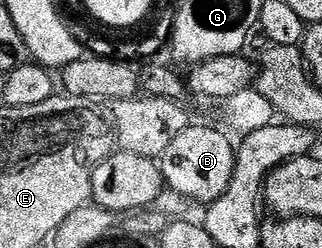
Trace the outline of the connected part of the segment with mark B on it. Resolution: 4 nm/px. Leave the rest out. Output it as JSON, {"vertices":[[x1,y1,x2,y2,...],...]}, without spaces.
{"vertices":[[189,126,166,150,159,161,160,171,164,173,165,185,197,205,213,204,230,186,230,178,236,165,236,148,216,128,196,128]]}

